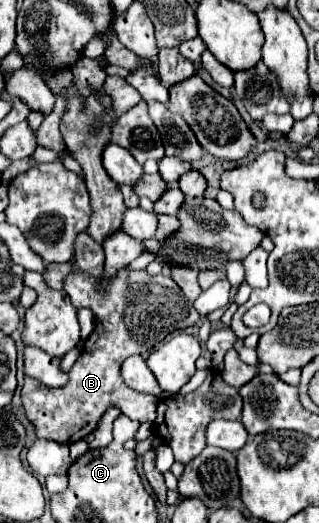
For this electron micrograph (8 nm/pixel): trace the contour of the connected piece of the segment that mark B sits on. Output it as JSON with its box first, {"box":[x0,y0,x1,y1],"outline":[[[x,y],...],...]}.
{"box":[21,270,201,444],"outline":[[[119,270],[109,286],[107,294],[97,290],[97,280],[87,274],[69,274],[65,280],[65,292],[71,302],[79,302],[77,306],[87,306],[95,312],[95,332],[87,338],[81,356],[73,364],[69,372],[69,382],[61,388],[47,388],[31,378],[25,378],[21,390],[21,402],[25,408],[27,420],[35,426],[39,438],[55,440],[61,444],[73,444],[89,436],[107,408],[121,408],[121,412],[137,422],[153,422],[157,410],[157,398],[149,394],[139,394],[127,388],[119,376],[119,368],[123,360],[131,354],[143,354],[153,350],[165,336],[175,330],[183,330],[187,326],[197,324],[201,318],[195,306],[181,294],[181,288],[169,274],[165,276],[149,276],[145,270],[125,272]]]}

